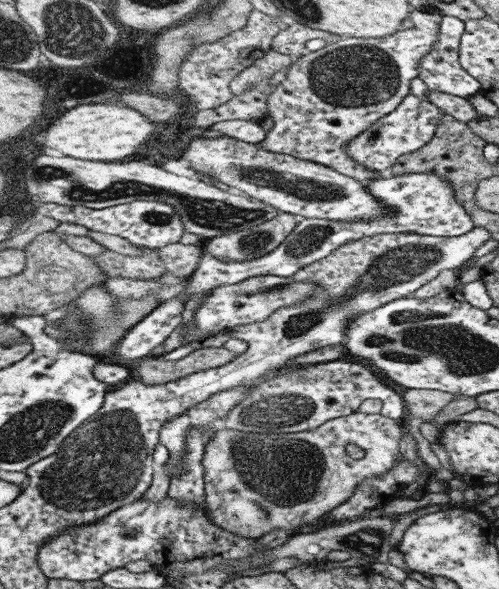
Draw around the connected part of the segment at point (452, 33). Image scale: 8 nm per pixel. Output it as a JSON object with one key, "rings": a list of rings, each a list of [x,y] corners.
{"rings":[[[442,16],[439,26],[440,32],[437,43],[422,57],[419,64],[419,77],[426,83],[429,90],[437,90],[441,93],[468,98],[479,93],[481,83],[461,67],[460,64],[460,41],[464,32],[464,22],[451,16]]]}

